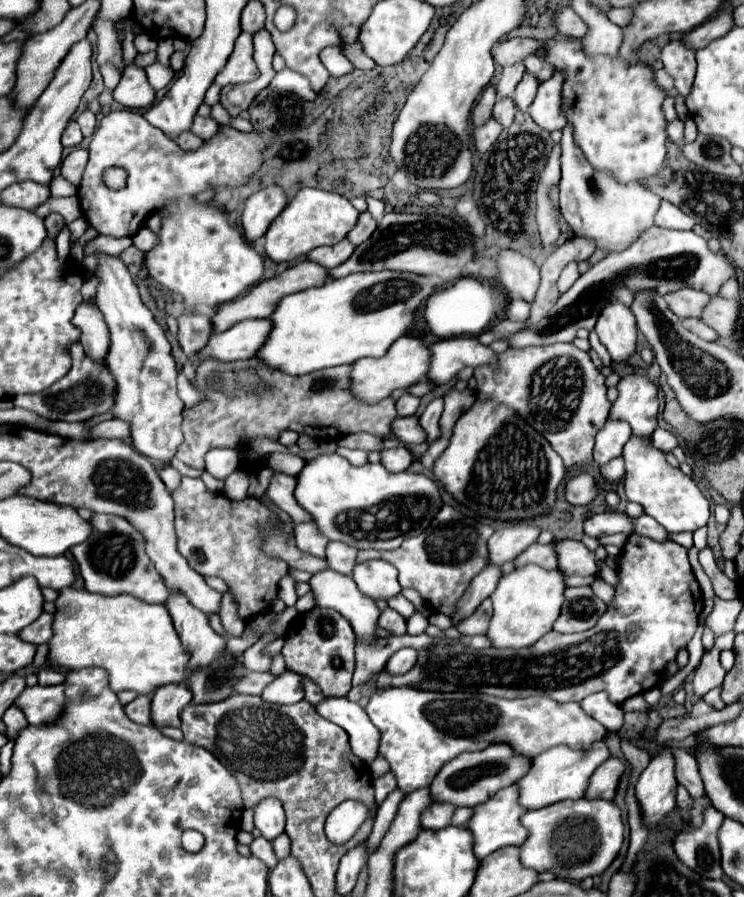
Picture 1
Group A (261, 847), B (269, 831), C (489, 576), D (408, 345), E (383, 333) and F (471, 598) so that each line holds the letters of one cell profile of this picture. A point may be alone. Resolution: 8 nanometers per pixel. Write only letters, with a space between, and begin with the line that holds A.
A
B
C F
D
E

